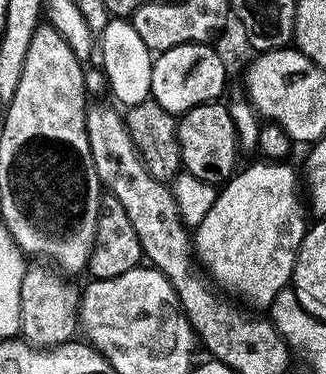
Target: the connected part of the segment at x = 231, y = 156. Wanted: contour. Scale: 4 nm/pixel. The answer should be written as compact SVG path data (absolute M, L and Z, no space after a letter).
M225 104L198 106L184 115L178 123L178 144L181 147L183 168L193 180L222 185L233 178L239 166L238 134L230 110Z

